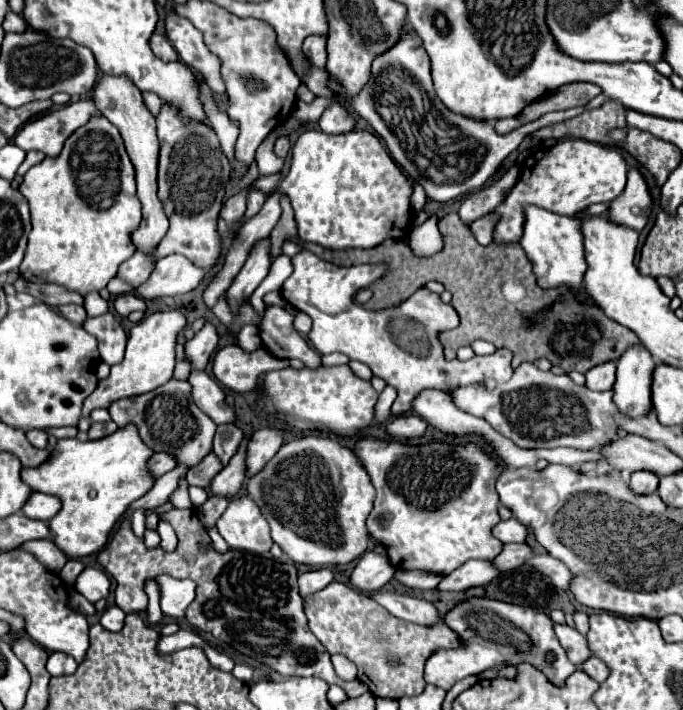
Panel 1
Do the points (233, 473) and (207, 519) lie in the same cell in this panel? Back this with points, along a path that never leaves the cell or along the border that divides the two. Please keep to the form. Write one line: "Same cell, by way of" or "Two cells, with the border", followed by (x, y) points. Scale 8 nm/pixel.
Two cells, with the border (210, 494), (229, 496), (232, 498)

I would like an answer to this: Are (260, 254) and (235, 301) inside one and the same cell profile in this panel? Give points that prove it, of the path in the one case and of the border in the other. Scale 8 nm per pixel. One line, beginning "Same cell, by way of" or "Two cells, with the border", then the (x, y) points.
Same cell, by way of (249, 277), (238, 290)

